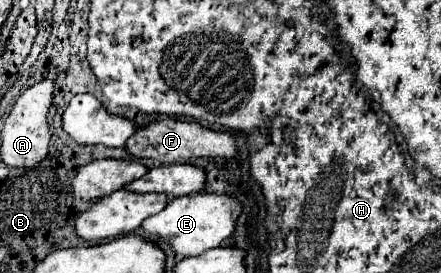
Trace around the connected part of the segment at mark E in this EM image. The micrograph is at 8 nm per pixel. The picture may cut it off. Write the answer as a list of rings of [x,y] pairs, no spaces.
[[[194,193],[168,201],[168,205],[160,213],[144,219],[142,229],[150,235],[158,235],[160,239],[168,241],[176,257],[192,257],[226,241],[234,231],[234,221],[238,215],[240,203],[236,199],[214,193]]]

